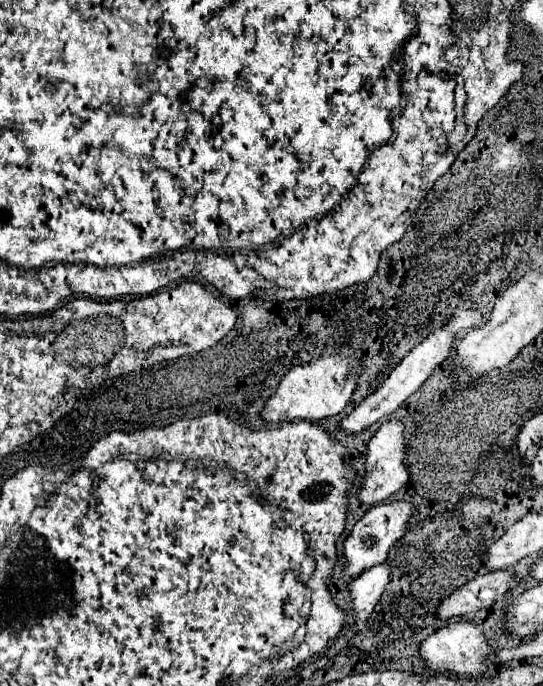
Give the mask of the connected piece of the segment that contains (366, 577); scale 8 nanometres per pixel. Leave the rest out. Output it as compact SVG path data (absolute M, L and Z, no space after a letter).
M389 563L375 565L373 569L363 571L357 579L351 581L349 591L353 599L353 609L357 611L359 617L371 615L375 605L379 603L379 597L383 595L385 587L391 583L391 569Z

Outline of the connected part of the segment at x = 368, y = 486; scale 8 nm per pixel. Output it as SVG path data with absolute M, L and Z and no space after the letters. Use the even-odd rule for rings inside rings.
M391 419L391 421L385 421L379 431L373 435L373 439L369 441L367 445L367 463L365 463L365 469L369 471L365 475L365 481L363 481L363 487L359 491L359 499L363 503L377 503L381 501L383 497L391 497L393 493L397 493L407 481L409 481L409 473L407 473L407 467L405 467L405 443L403 443L403 429L405 429L405 423L401 419Z

